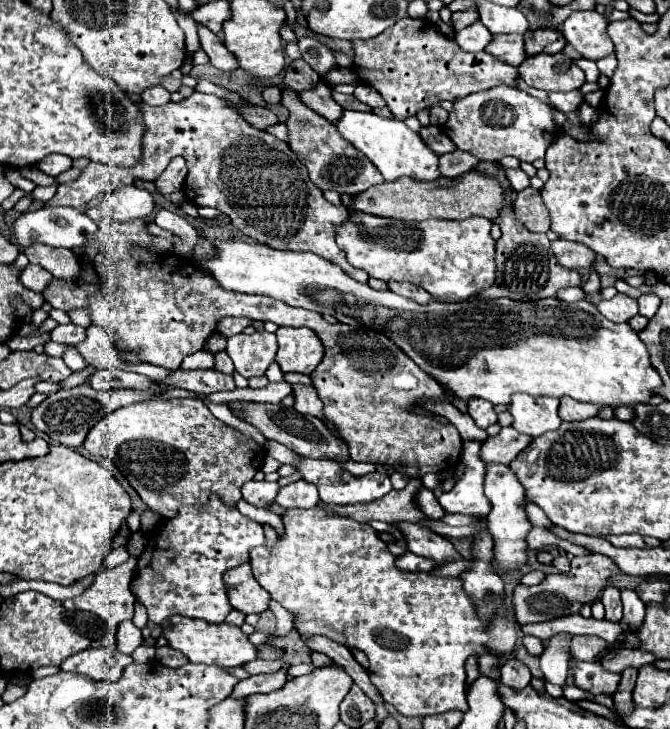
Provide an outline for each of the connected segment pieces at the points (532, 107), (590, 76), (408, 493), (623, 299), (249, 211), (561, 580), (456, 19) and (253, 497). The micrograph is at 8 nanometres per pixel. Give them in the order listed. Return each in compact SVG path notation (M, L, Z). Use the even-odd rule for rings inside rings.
M507 84L457 98L443 124L443 132L459 150L473 154L477 160L491 162L505 156L515 156L521 162L535 162L545 156L545 150L557 138L557 130L555 110L549 104Z
M579 58L579 60L575 60L575 64L585 72L587 82L597 82L597 78L599 78L599 68L597 68L597 64L595 64L593 60Z
M421 478L409 480L409 484L403 490L393 490L389 496L383 496L381 500L375 500L368 504L337 505L321 504L321 508L327 514L348 516L357 522L369 522L369 520L381 520L381 522L419 522L425 518L425 514L413 504L415 492L421 486Z
M617 294L613 300L601 300L599 312L613 322L627 322L637 314L637 300L625 294Z
M193 92L181 102L167 102L163 106L137 102L137 108L143 114L145 124L141 160L131 170L91 162L77 180L59 184L59 194L45 202L45 206L85 208L99 194L113 192L121 184L131 184L135 178L153 182L171 158L185 156L189 172L183 192L195 206L221 210L231 218L233 228L259 244L281 250L313 252L339 264L357 282L365 284L369 280L367 272L353 268L335 244L335 226L347 218L347 208L333 206L325 200L323 192L311 184L305 166L297 160L287 142L251 128L245 120L239 120L235 108L209 94Z
M601 554L577 556L571 560L571 570L567 574L549 574L537 586L515 586L513 596L511 596L515 618L523 626L523 624L545 622L545 620L579 612L581 604L591 604L593 600L601 596L603 588L607 586L607 580L615 574L621 574L621 572L607 556L601 556Z
M469 8L469 10L453 12L453 14L451 14L451 22L453 22L453 28L455 28L455 30L459 28L459 24L461 24L461 26L467 26L467 24L471 24L473 20L479 20L475 8Z
M251 480L251 482L245 482L241 486L241 492L243 492L243 500L247 500L253 506L265 508L265 506L273 504L273 500L279 492L279 484L277 482L265 482L265 480L263 482Z

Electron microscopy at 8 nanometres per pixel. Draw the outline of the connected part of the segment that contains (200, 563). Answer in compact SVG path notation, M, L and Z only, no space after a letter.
M211 496L211 502L203 508L181 506L179 514L173 520L163 520L159 528L153 534L149 534L145 550L139 556L137 568L133 574L133 580L135 580L133 594L147 608L149 620L153 620L159 626L167 626L167 618L175 614L221 624L225 622L225 616L231 612L231 604L225 594L223 572L239 566L241 562L247 562L249 550L255 546L261 546L263 542L265 542L263 526L259 522L245 518L235 508L221 506L221 500L217 496Z

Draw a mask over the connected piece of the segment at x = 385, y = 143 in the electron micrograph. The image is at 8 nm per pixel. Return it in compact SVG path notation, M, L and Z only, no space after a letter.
M343 110L335 128L347 142L351 142L357 150L361 150L389 182L401 176L409 176L413 180L435 180L441 176L437 170L439 156L431 152L421 140L421 136L409 130L401 120L387 120L377 116L375 112Z

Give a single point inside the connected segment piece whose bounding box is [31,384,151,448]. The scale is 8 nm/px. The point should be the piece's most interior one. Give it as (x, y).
(66, 416)

